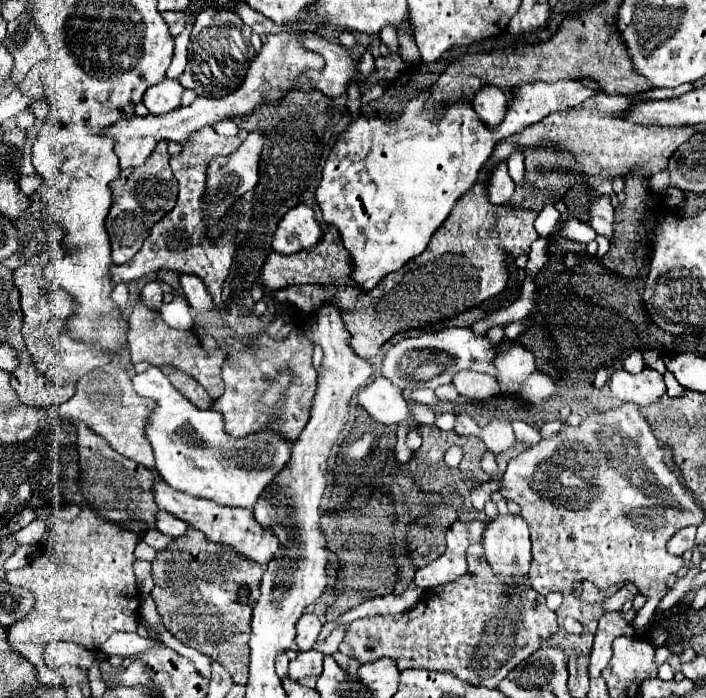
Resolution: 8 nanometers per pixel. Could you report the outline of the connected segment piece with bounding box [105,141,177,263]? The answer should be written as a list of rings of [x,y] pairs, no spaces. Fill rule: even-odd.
[[[159,141],[157,149],[153,151],[153,157],[149,157],[141,167],[121,171],[119,179],[111,183],[111,189],[113,189],[113,205],[107,215],[105,229],[111,239],[113,261],[125,263],[131,261],[133,255],[141,249],[141,245],[149,237],[151,227],[175,207],[177,179],[173,177],[169,167],[167,141]]]

